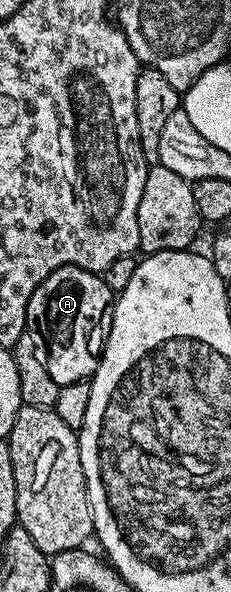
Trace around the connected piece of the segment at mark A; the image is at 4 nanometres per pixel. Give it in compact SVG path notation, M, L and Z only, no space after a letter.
M66 264L53 270L53 274L49 274L45 278L45 282L41 282L41 286L37 286L37 290L33 290L33 298L29 298L27 303L27 318L33 325L34 331L39 332L41 338L45 338L49 374L53 378L53 382L62 386L78 380L87 380L95 375L99 358L103 354L105 325L108 323L112 311L113 293L104 282L102 275L72 264Z

